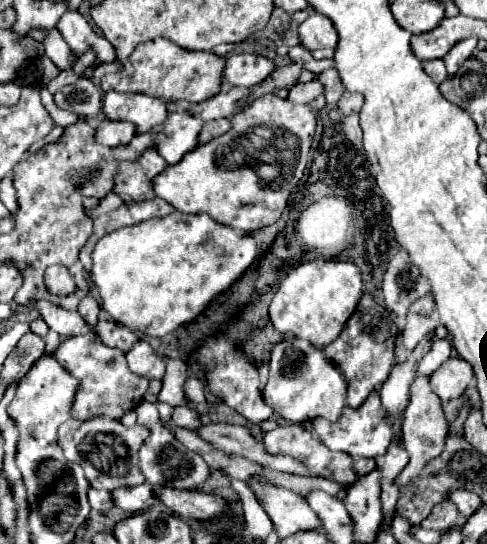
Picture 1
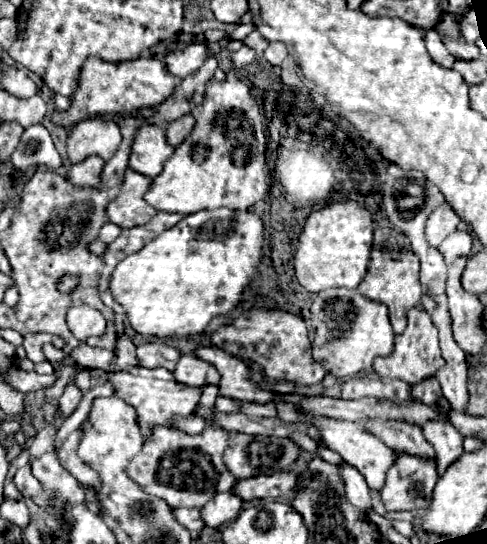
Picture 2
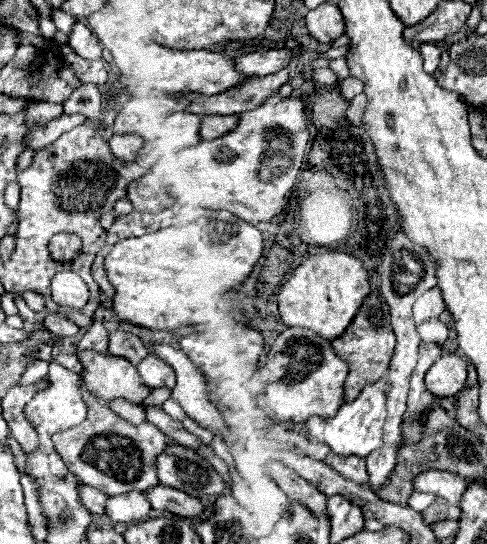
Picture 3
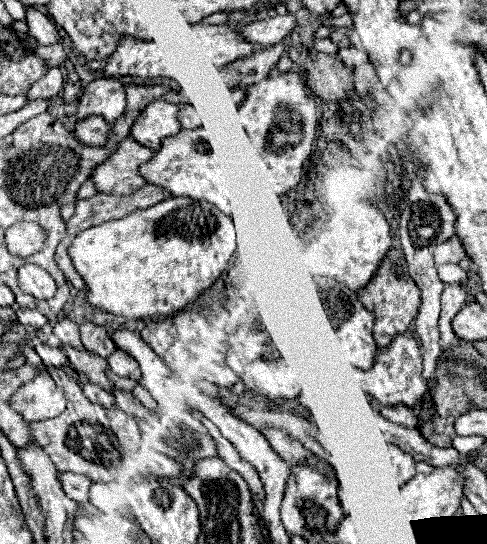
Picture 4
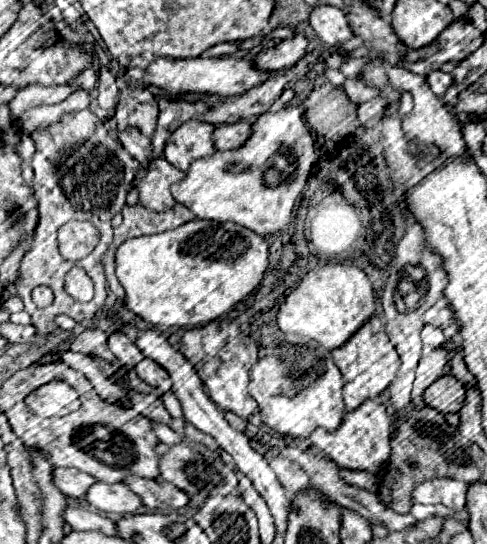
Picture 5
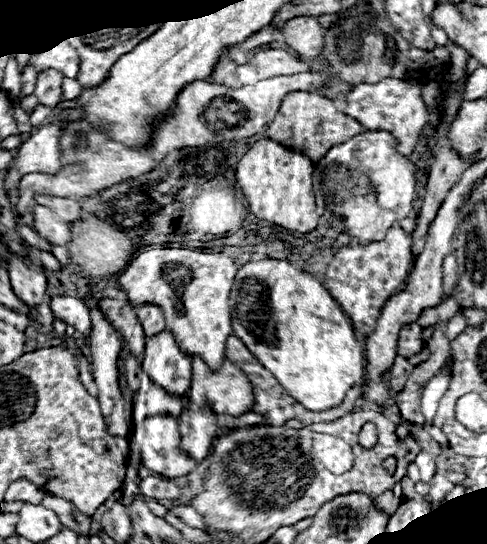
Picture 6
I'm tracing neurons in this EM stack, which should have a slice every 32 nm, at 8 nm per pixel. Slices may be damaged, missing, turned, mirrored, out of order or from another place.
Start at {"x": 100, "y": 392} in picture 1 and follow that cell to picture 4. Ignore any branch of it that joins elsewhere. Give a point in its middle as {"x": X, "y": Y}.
{"x": 94, "y": 369}

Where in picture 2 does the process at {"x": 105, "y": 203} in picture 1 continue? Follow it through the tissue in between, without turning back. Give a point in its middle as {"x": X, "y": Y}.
{"x": 110, "y": 233}

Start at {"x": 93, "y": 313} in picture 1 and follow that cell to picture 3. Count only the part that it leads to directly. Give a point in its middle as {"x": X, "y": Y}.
{"x": 97, "y": 339}

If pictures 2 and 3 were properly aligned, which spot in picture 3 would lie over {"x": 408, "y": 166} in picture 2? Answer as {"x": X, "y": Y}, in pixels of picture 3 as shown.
{"x": 412, "y": 241}

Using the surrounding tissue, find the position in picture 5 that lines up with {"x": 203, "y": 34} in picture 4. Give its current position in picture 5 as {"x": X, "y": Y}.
{"x": 208, "y": 66}

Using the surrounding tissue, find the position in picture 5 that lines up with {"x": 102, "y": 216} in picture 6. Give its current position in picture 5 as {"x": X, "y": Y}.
{"x": 358, "y": 133}

